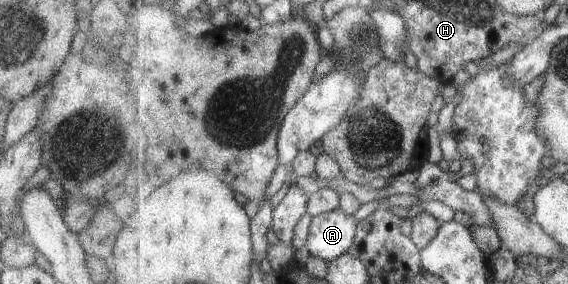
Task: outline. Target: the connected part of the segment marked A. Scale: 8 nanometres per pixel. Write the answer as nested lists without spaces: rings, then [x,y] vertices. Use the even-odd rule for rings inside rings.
[[[342,208],[314,217],[306,244],[310,254],[328,264],[345,256],[355,244],[360,218]]]

